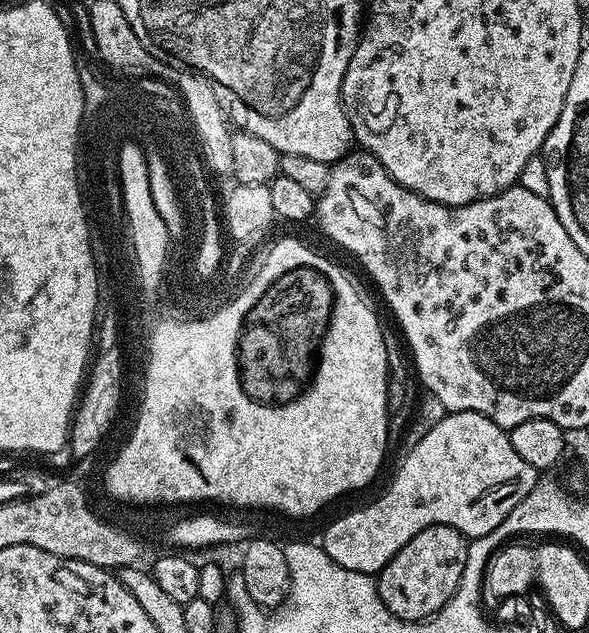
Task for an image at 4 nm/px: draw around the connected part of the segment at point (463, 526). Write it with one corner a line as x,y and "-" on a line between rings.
472,410
445,413
444,419
430,428
430,432
426,432
426,436
422,436
422,440
411,446
407,453
388,491
377,502
361,510
352,510
329,524
322,545
335,565
354,572
379,575
381,568
428,526
449,526
469,540
481,538
502,525
506,516
510,516
512,509
534,486
530,479
520,478
526,473
526,467
522,456
518,456
510,444
508,430

